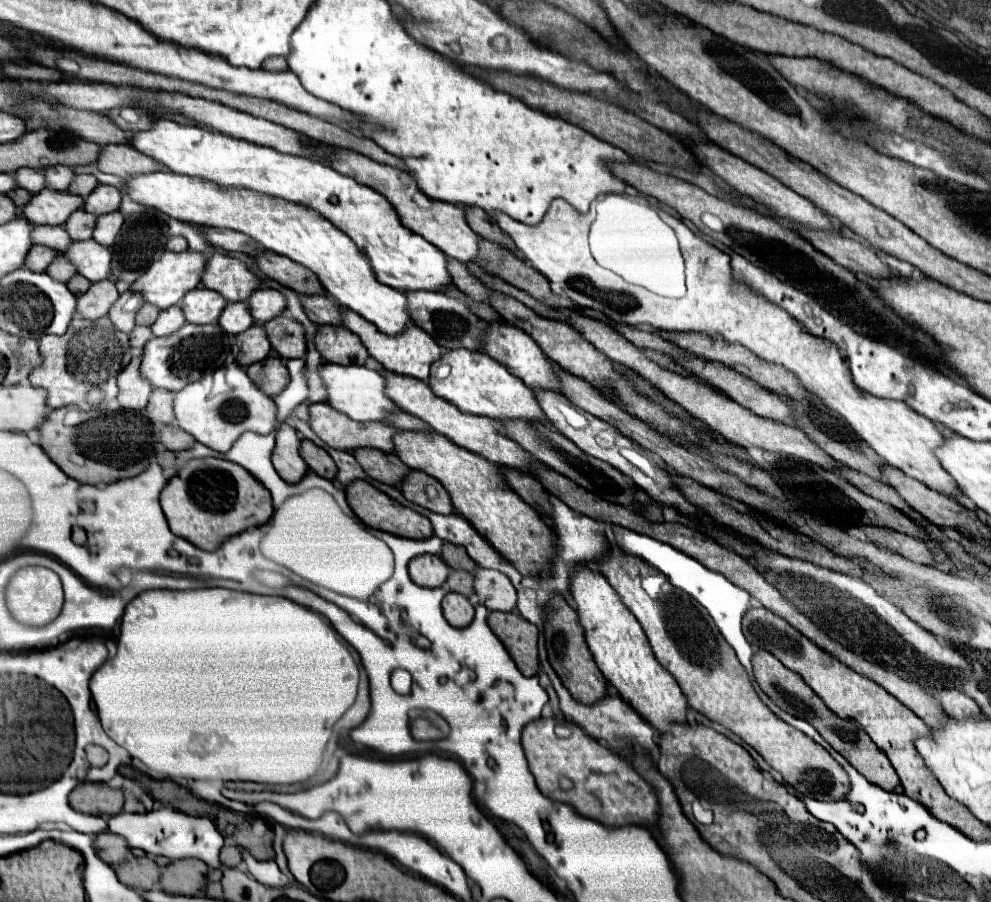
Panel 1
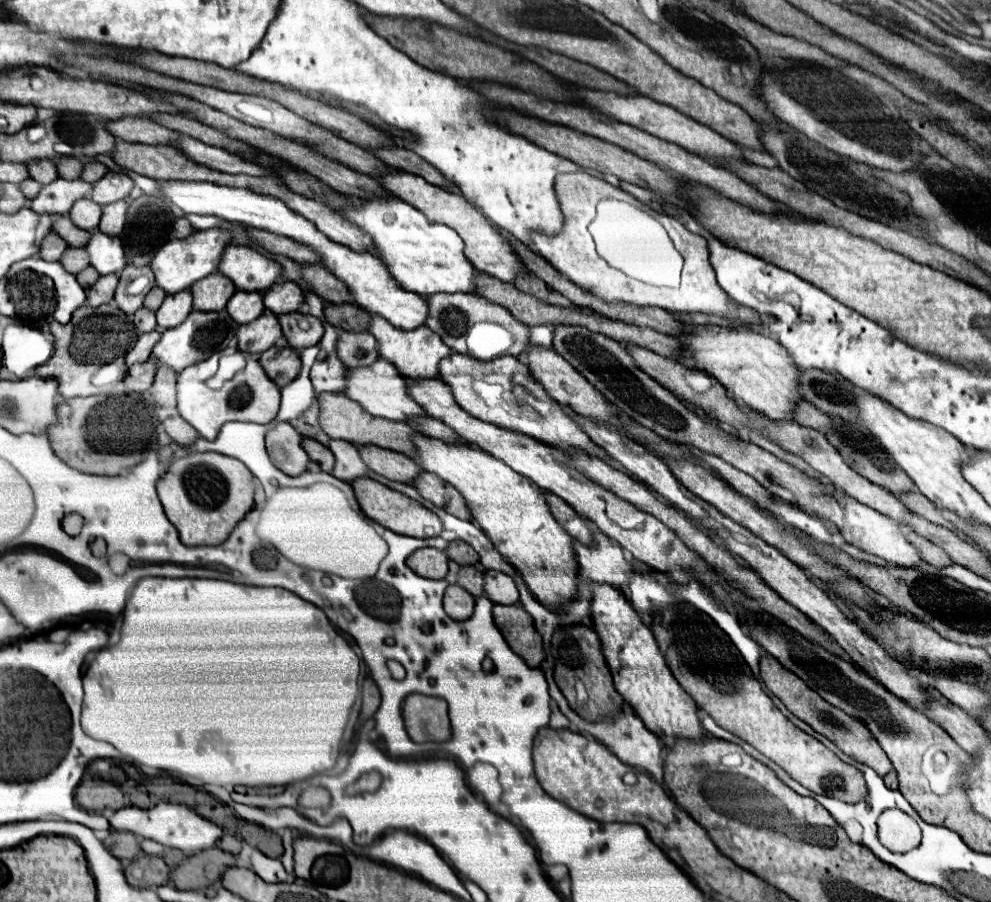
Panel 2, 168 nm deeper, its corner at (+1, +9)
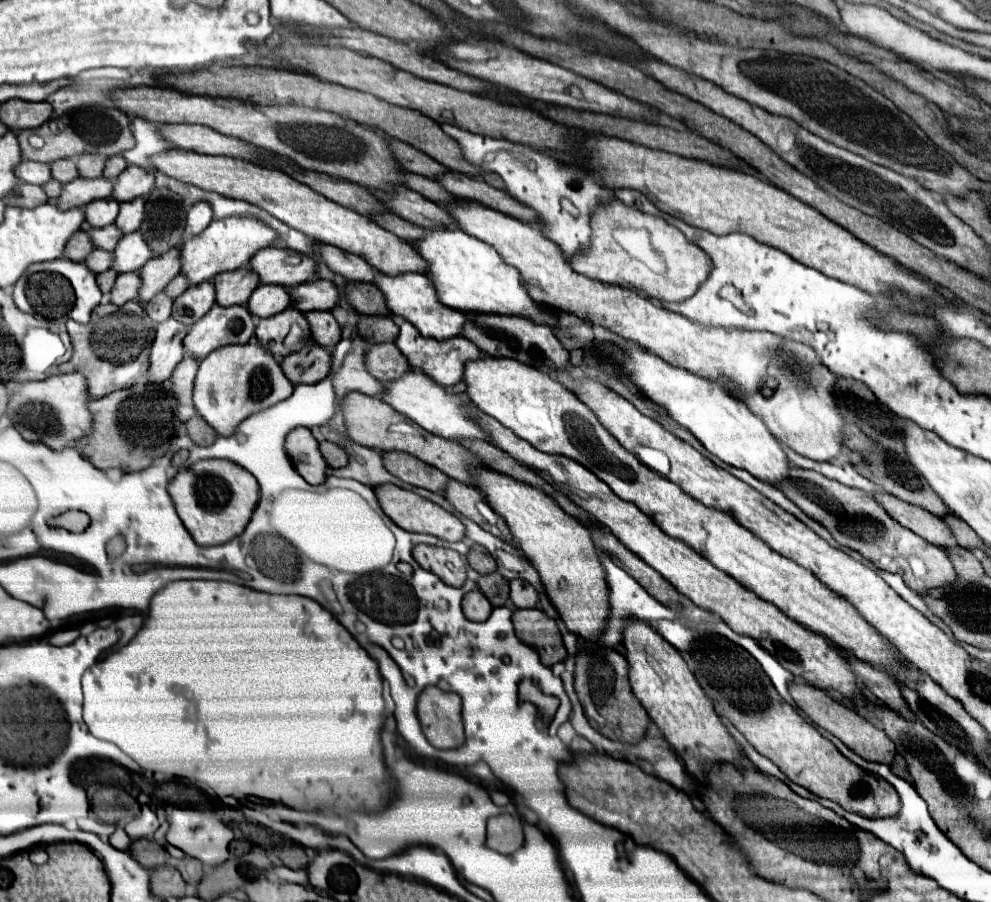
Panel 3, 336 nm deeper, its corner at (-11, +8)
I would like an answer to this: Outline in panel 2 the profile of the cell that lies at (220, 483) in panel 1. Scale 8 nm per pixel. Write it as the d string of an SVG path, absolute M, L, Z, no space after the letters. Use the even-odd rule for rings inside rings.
M190 453L182 459L174 459L170 463L170 469L166 475L156 483L158 497L162 501L162 507L166 511L166 517L170 523L178 529L180 541L184 545L220 545L228 539L232 529L246 517L248 511L254 507L254 483L252 473L248 467L228 455L220 453Z

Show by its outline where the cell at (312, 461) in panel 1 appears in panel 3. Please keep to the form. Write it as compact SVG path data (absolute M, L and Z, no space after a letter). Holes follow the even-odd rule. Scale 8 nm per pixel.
M322 442L320 444L320 452L322 452L322 456L324 456L324 460L328 462L330 468L342 468L342 466L348 464L348 454L338 444Z

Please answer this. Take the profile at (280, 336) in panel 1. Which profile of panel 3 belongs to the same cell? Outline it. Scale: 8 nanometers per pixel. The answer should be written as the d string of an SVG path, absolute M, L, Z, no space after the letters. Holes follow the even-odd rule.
M306 312L304 316L310 324L312 340L316 344L326 346L326 348L334 348L340 342L342 330L340 330L338 322L334 320L332 312Z

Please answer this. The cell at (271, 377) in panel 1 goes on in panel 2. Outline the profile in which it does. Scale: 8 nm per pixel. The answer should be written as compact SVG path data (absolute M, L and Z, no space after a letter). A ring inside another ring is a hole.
M268 349L260 355L260 365L264 367L266 375L278 385L284 387L286 383L290 383L298 371L300 371L300 359L296 355L294 349Z

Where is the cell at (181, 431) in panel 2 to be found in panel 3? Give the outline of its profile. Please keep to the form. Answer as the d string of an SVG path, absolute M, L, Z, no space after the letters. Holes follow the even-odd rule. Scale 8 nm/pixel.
M198 414L186 422L186 428L188 428L188 436L200 446L210 446L218 438L216 430Z

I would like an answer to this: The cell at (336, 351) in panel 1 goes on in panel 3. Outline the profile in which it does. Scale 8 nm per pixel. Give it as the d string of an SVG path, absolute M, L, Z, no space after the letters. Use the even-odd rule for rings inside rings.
M376 344L366 352L366 368L380 382L392 382L402 378L410 364L396 344Z

